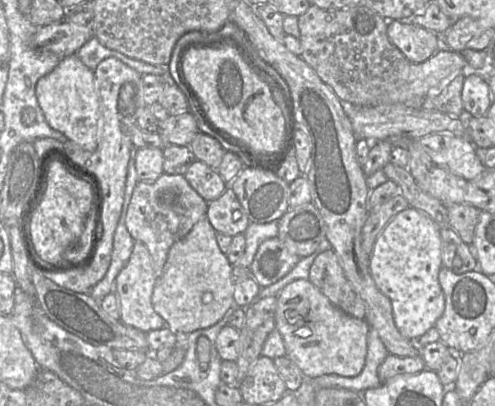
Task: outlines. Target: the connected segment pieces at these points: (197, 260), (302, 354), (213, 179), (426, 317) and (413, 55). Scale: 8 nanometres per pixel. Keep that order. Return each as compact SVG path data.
M202 217L193 227L192 229L188 232L188 234L186 236L184 236L183 238L181 238L180 240L178 240L177 242L175 242L171 248L169 249L168 255L167 255L167 260L165 262L165 265L163 267L163 271L161 273L161 275L157 278L154 289L153 289L153 293L152 293L152 305L154 310L165 320L166 322L166 327L168 327L171 331L173 332L182 332L184 334L188 334L190 332L193 332L195 330L198 329L204 329L204 328L208 328L210 326L213 326L214 324L216 324L217 322L219 322L229 310L235 310L235 308L241 308L241 307L236 307L236 303L234 301L234 277L233 277L233 265L229 262L227 256L220 250L218 243L217 243L217 231L213 228L213 226L211 225L211 223L209 222L207 217Z
M307 279L287 284L277 296L275 328L280 332L286 357L295 363L304 376L326 374L354 377L361 373L367 354L370 325L365 319L355 318L334 306Z
M198 160L190 164L183 176L206 202L219 198L228 187L217 170Z
M415 208L399 212L377 236L370 254L370 273L390 299L395 325L404 337L418 339L443 315L445 296L438 279L442 266L440 228Z
M388 20L387 36L410 63L421 63L442 48L442 38L415 24Z

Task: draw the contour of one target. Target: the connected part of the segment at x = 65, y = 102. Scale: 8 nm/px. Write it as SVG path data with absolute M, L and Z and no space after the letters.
M74 54L64 57L47 75L40 78L35 95L48 125L82 149L92 151L99 144L100 105L94 72Z

